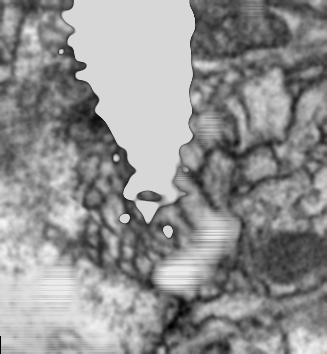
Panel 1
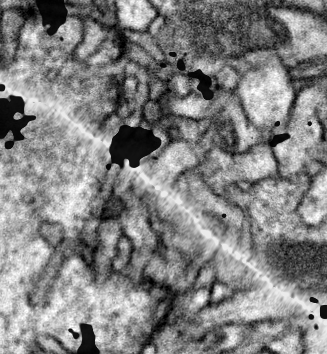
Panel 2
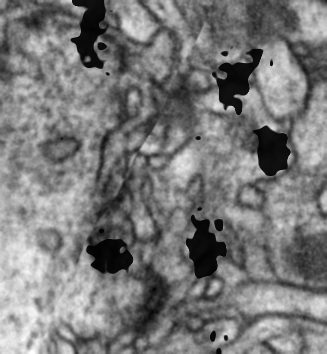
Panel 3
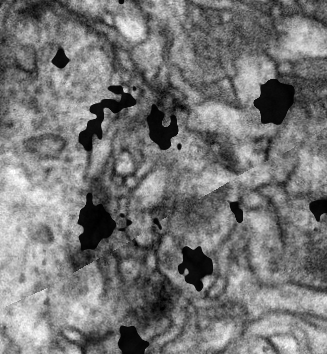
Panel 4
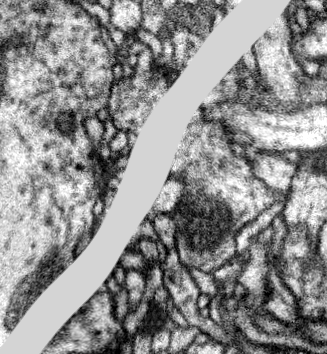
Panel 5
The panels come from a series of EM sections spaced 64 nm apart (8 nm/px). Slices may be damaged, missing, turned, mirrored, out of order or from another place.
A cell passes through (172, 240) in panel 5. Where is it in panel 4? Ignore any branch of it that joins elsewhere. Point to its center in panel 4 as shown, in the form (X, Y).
(142, 223)

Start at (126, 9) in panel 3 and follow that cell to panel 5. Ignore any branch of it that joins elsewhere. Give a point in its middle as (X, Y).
(126, 15)

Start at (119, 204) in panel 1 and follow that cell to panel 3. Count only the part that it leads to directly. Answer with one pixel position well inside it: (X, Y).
(144, 228)

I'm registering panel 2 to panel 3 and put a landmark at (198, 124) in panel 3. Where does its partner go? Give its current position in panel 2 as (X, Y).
(176, 128)

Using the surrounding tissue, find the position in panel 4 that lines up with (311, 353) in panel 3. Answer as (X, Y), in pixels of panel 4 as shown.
(314, 349)

